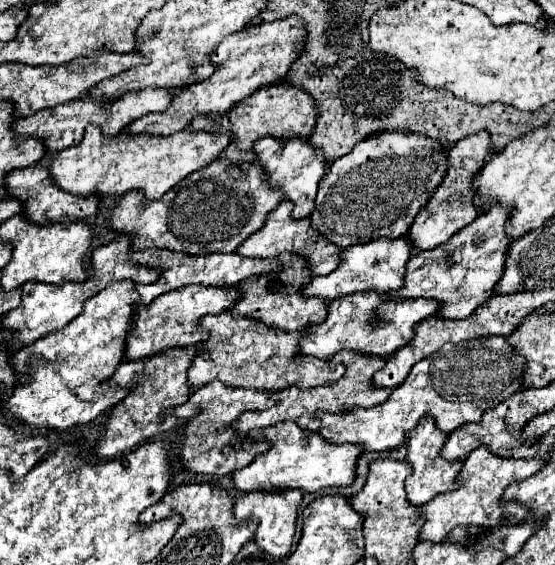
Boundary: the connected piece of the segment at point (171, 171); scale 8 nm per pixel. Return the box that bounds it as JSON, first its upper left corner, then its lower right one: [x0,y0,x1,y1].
[49,123,231,201]

